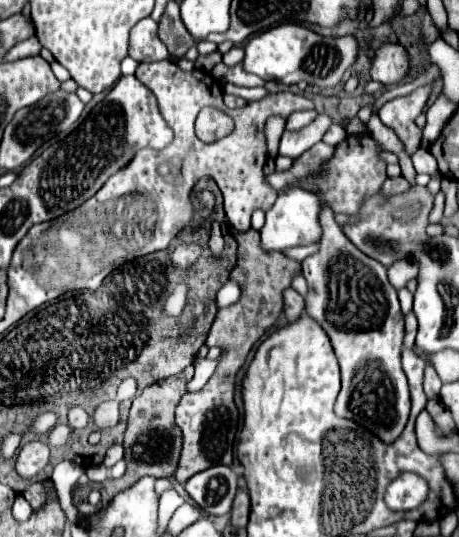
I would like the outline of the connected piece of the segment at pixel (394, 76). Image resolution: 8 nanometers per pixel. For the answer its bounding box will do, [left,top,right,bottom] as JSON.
[369,42,407,84]

